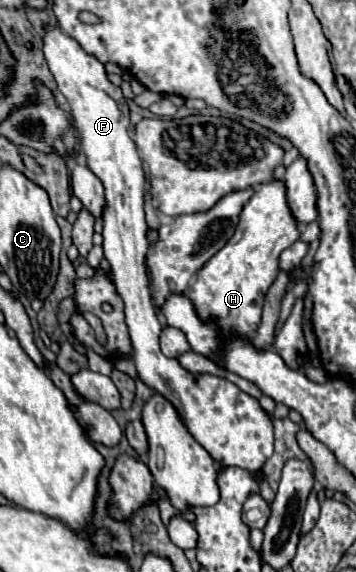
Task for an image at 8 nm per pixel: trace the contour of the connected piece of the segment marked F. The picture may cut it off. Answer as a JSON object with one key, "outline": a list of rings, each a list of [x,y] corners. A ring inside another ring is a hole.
{"outline":[[[47,27],[43,51],[59,91],[67,97],[73,109],[73,127],[79,133],[87,167],[99,177],[105,189],[105,213],[101,213],[103,251],[109,261],[117,293],[125,301],[125,323],[133,341],[133,361],[139,379],[147,387],[161,393],[177,409],[189,433],[219,465],[233,465],[251,473],[259,473],[265,461],[273,455],[273,423],[271,417],[261,409],[259,401],[223,377],[209,373],[189,373],[177,359],[167,359],[159,349],[161,323],[151,301],[145,267],[145,257],[149,251],[149,239],[145,237],[149,227],[143,213],[145,173],[137,147],[127,133],[129,109],[121,87],[107,79],[101,61],[85,53],[75,39],[57,27]]]}

